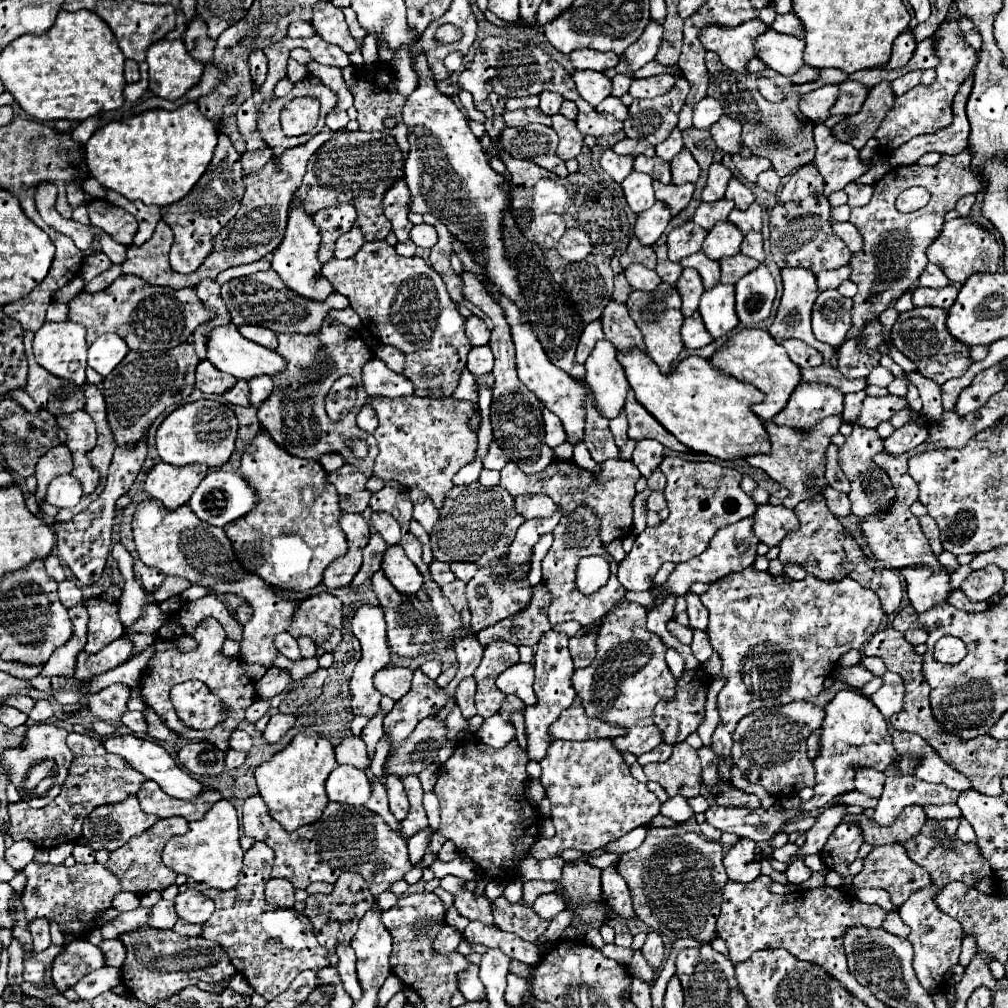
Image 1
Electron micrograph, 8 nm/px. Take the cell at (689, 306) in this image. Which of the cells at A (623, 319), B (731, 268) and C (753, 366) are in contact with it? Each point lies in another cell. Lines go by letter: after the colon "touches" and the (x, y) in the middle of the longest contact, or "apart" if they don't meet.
A: apart
B: apart
C: apart

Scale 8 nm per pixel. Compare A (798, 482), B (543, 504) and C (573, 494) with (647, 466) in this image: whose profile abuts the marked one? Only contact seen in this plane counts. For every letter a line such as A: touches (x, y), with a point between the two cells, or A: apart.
A: apart
B: apart
C: touches (636, 467)

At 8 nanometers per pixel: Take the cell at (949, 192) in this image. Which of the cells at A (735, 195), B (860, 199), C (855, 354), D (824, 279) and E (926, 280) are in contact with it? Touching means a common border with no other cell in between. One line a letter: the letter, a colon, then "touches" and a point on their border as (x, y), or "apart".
A: apart
B: touches (866, 203)
C: touches (863, 328)
D: touches (850, 271)
E: touches (922, 272)

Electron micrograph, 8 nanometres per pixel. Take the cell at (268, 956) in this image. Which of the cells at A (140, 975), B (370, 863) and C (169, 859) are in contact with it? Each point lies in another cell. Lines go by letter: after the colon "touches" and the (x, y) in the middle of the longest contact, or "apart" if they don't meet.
A: touches (222, 950)
B: touches (273, 853)
C: touches (214, 887)

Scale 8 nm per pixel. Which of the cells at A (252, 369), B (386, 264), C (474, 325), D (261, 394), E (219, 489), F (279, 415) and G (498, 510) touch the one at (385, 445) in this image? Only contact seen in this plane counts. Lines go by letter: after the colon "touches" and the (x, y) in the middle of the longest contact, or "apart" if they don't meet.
A: apart
B: touches (432, 397)
C: apart
D: apart
E: apart
F: touches (377, 453)
G: touches (444, 498)

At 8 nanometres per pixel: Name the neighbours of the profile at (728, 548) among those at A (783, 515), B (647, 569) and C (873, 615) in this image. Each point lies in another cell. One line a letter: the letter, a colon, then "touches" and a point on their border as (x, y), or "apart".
A: touches (752, 530)
B: touches (712, 539)
C: touches (743, 570)

